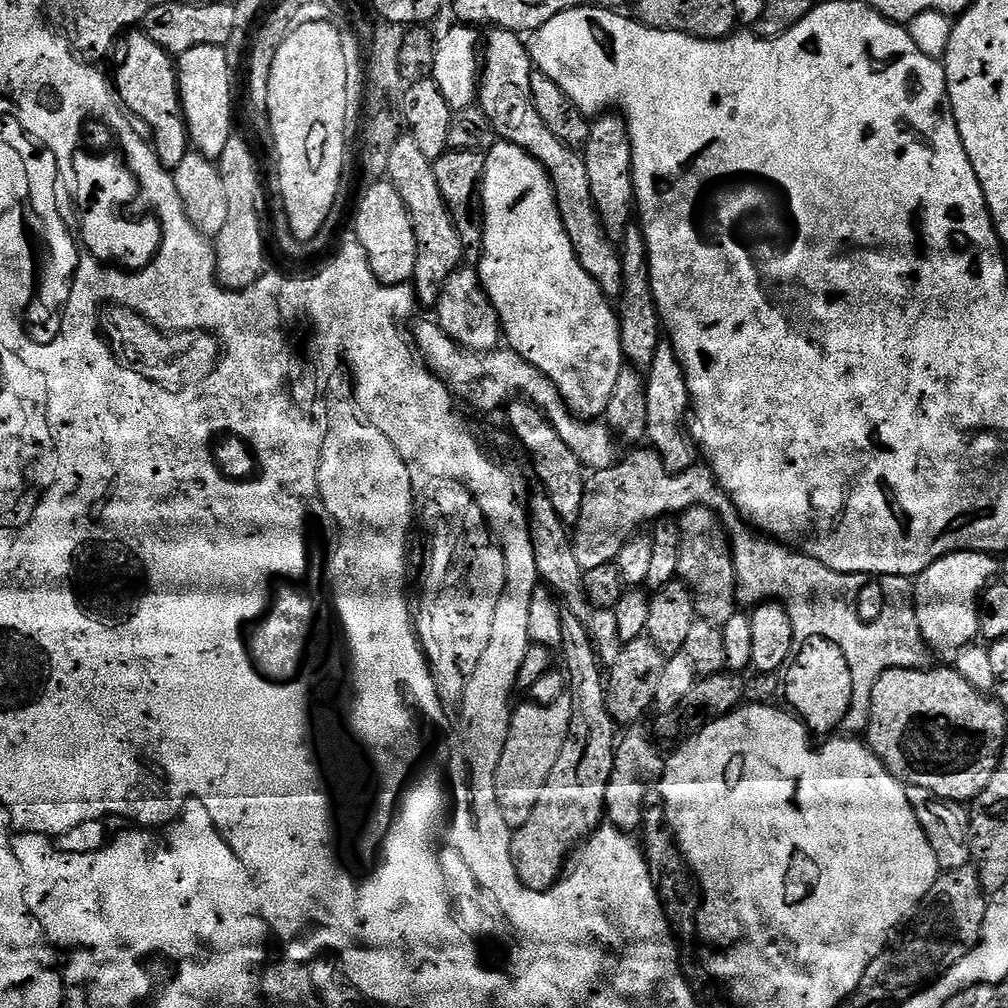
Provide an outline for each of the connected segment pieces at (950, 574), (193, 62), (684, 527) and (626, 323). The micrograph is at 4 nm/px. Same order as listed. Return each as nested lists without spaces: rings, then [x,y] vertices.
[[[951,552],[934,561],[925,572],[914,580],[916,617],[920,627],[920,637],[933,653],[954,658],[964,647],[980,636],[980,598],[985,588],[997,579],[995,555],[987,552]]]
[[[211,44],[210,46],[194,46],[194,50],[186,50],[178,56],[178,75],[180,77],[180,102],[184,105],[184,123],[188,125],[188,134],[195,151],[209,158],[219,158],[222,150],[226,150],[226,142],[234,135],[232,128],[232,76],[234,69],[228,65],[226,47]]]
[[[688,508],[679,513],[678,527],[680,544],[676,571],[679,579],[694,590],[697,605],[708,611],[705,612],[707,619],[723,622],[737,615],[736,567],[732,561],[732,545],[720,517],[709,508]]]
[[[631,224],[626,227],[620,253],[624,275],[624,291],[618,300],[622,350],[625,361],[630,362],[631,367],[648,370],[654,362],[655,352],[662,345],[662,339],[660,339],[662,321],[652,294],[652,283],[648,273],[647,248],[644,242],[643,229],[639,225]]]

